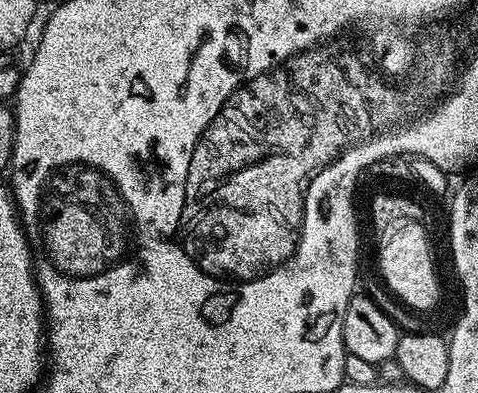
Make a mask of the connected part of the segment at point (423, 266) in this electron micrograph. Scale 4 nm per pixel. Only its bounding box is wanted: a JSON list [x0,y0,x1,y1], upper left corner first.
[377,220,441,310]

